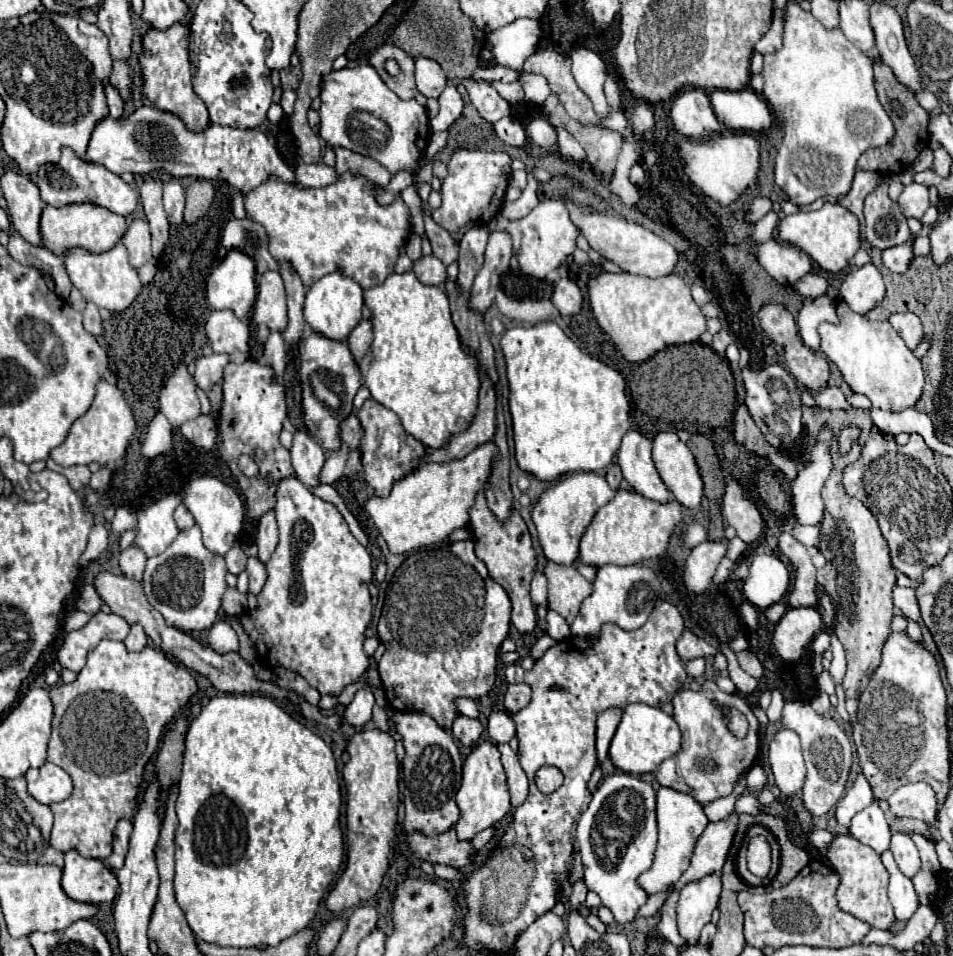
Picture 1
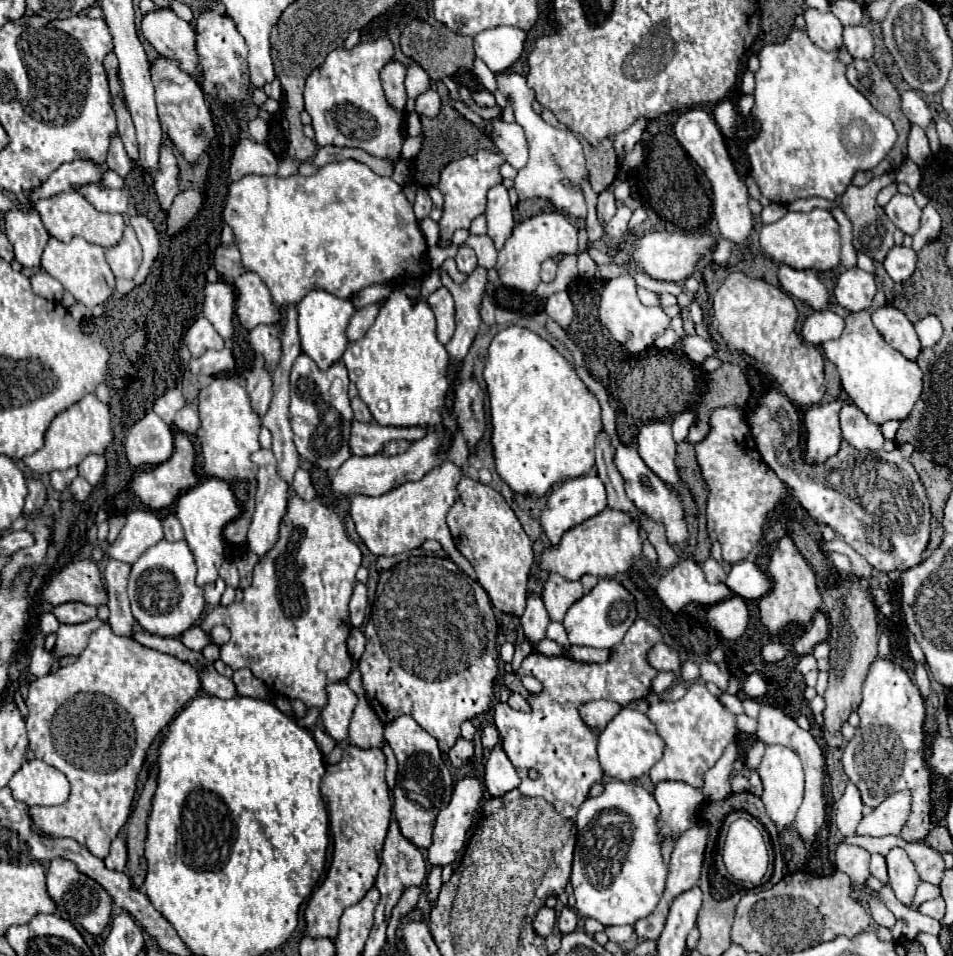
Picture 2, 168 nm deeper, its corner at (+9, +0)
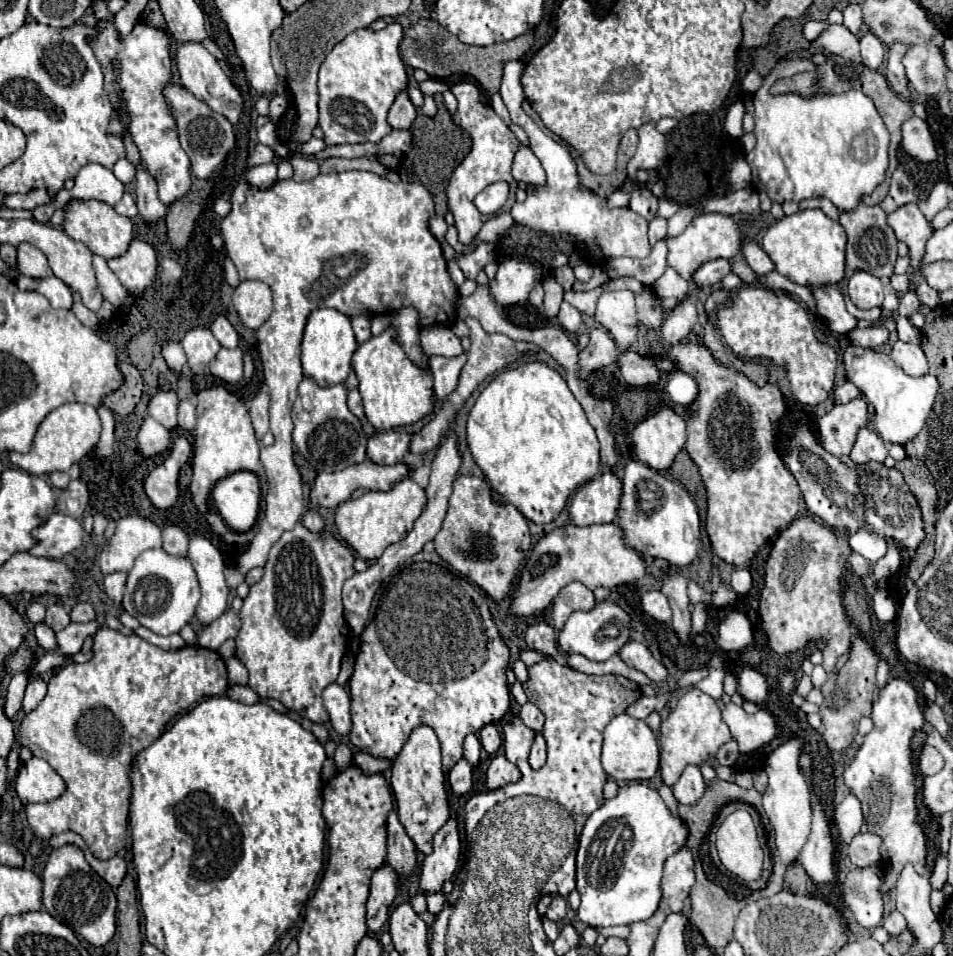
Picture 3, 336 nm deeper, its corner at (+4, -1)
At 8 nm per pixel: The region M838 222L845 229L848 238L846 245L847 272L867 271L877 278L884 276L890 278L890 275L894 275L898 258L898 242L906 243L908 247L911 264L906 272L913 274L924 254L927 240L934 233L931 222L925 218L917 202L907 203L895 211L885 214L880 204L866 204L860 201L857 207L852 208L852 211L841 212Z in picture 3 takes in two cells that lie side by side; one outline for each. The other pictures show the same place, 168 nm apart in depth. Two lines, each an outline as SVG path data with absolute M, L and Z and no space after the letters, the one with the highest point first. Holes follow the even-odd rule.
M859 202L852 211L841 212L839 224L843 226L847 234L846 245L846 270L849 273L855 271L867 271L877 278L894 275L895 264L898 258L898 240L887 223L888 214L885 214L880 204L866 204Z
M912 202L888 213L887 223L893 229L898 242L906 243L911 256L911 264L906 272L913 274L924 254L927 240L934 233L931 222L925 218L917 202Z

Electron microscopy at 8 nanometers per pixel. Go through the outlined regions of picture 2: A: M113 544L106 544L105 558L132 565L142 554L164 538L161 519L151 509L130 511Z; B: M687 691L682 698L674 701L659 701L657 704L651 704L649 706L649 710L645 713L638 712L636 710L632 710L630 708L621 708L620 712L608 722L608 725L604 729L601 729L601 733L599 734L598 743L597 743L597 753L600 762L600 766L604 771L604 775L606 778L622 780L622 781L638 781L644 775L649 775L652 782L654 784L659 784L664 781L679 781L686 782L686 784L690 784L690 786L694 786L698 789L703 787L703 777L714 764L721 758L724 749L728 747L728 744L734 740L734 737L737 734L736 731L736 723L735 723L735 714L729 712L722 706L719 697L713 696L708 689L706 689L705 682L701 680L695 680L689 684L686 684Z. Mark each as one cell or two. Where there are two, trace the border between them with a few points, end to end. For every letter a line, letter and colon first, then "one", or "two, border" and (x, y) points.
A: one
B: two, border (645, 713), (664, 744), (662, 754), (649, 770), (649, 774)

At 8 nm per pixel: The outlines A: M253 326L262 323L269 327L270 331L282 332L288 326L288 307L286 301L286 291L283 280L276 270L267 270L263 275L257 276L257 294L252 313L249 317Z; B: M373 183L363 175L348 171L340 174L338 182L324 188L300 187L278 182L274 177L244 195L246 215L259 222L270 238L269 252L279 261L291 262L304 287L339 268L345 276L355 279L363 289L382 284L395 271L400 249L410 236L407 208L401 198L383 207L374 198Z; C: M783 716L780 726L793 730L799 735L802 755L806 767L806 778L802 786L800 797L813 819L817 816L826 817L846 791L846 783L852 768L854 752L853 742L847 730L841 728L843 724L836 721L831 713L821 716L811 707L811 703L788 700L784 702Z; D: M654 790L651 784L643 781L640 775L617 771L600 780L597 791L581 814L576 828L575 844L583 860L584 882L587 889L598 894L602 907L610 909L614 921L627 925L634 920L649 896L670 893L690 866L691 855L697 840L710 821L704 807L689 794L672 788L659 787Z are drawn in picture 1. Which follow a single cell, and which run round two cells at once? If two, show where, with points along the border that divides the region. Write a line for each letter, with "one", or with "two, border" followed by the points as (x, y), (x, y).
A: one
B: one
C: one
D: two, border (656, 791), (655, 819), (657, 841), (650, 866), (637, 877), (637, 884), (649, 895)

